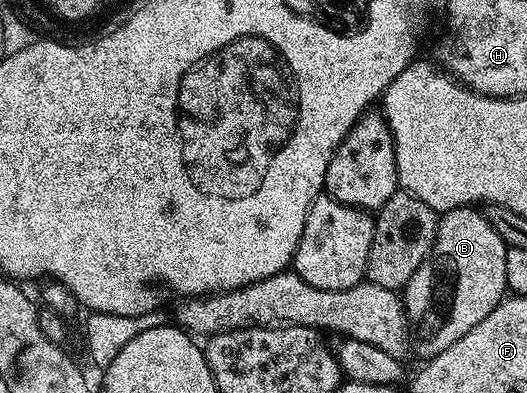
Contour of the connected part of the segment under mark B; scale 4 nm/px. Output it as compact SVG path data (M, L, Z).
M463 205L439 218L432 250L402 290L404 313L414 327L415 352L430 358L446 351L500 305L508 293L507 250L479 208Z

